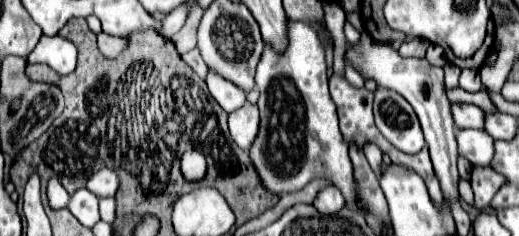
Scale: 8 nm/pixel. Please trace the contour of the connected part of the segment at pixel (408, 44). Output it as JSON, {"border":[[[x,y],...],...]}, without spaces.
{"border":[[[409,38],[401,44],[399,52],[401,52],[401,56],[425,56],[427,46],[429,46],[429,42],[423,38]]]}

